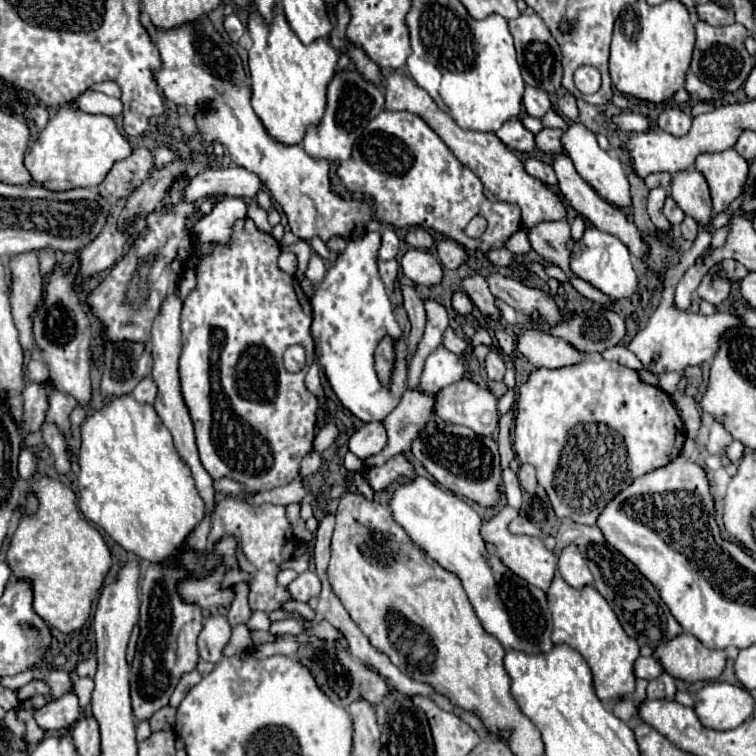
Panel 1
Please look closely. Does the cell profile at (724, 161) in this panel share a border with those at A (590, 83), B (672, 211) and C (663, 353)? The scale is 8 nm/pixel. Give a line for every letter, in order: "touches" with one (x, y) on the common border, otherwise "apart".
A: apart
B: apart
C: touches (728, 206)

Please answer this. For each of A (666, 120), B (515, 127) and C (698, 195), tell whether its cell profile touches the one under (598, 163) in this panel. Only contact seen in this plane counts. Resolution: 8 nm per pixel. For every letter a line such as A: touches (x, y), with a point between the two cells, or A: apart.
A: apart
B: apart
C: apart

